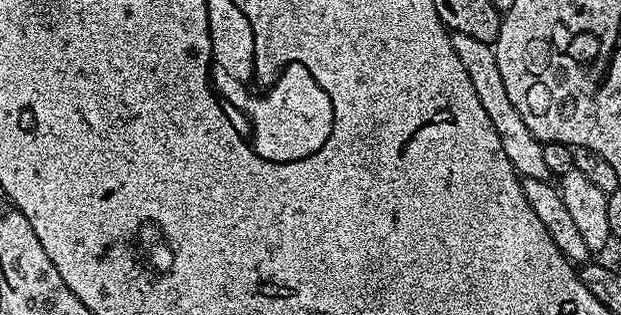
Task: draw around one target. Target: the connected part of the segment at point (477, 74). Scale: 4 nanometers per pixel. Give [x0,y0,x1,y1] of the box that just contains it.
[451,32,549,178]

